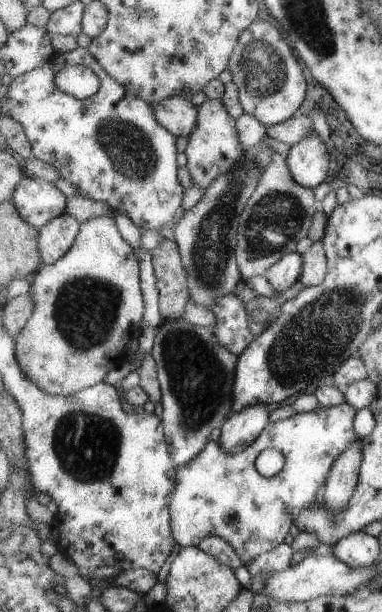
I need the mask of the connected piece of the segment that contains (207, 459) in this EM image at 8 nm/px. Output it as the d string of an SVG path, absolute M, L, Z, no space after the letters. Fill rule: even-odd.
M347 400L333 407L319 406L313 411L297 412L278 422L269 422L261 435L249 447L236 454L225 450L219 442L209 441L201 455L188 465L179 466L176 473L176 490L170 503L172 530L176 543L182 547L198 546L208 536L219 536L229 542L244 560L245 565L261 554L274 550L285 541L297 513L315 503L317 489L327 483L328 475L337 458L348 449L350 443L361 440L355 433L358 409ZM267 448L283 451L286 457L284 468L273 477L265 477L256 466L259 454Z

